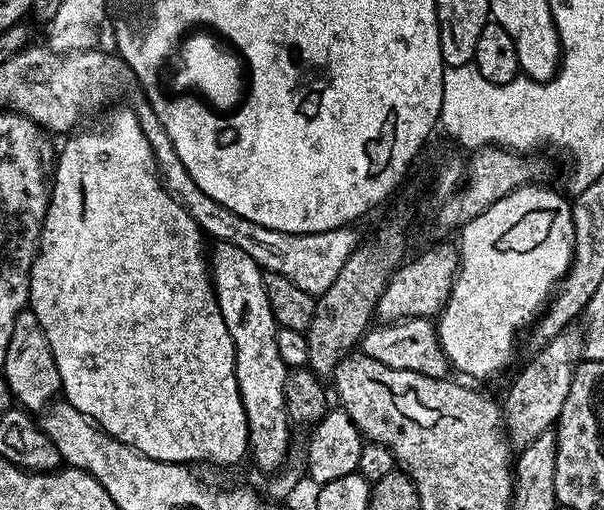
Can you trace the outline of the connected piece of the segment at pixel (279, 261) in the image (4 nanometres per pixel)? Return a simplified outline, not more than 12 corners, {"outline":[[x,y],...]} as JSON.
{"outline":[[132,110],[166,190],[211,240],[263,272],[325,293],[360,246],[353,226],[297,235],[256,225],[204,193],[164,125]]}

